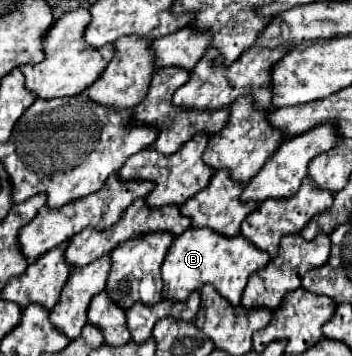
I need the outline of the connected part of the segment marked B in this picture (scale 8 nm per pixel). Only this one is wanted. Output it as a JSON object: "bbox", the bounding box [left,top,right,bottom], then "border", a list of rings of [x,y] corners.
{"bbox":[162,228,270,306],"border":[[[188,228],[184,234],[174,238],[162,264],[162,282],[166,298],[172,302],[184,302],[184,298],[200,290],[204,284],[212,284],[216,292],[230,302],[230,306],[238,306],[248,278],[256,270],[262,270],[268,260],[270,258],[268,254],[264,254],[264,250],[256,250],[248,240],[240,236],[216,238],[216,234],[212,234],[210,230]]]}

